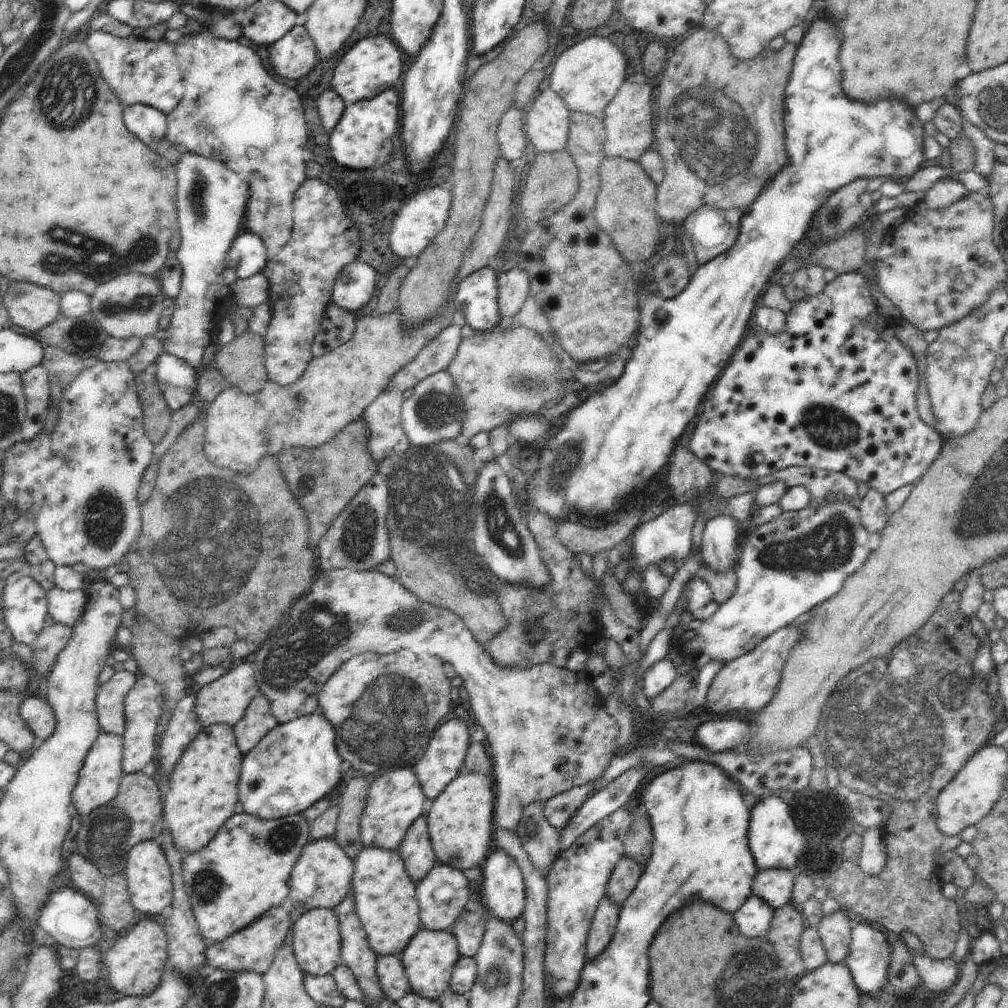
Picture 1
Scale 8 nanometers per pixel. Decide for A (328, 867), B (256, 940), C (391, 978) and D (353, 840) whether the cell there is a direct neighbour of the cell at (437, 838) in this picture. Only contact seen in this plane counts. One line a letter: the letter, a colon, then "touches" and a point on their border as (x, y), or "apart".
A: apart
B: apart
C: apart
D: apart

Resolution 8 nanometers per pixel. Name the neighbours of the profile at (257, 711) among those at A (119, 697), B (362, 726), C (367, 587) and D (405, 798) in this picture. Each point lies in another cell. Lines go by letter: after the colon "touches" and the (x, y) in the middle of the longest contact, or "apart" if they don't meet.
A: apart
B: apart
C: touches (270, 707)
D: apart

